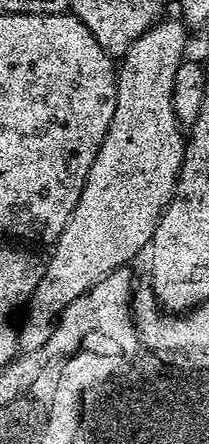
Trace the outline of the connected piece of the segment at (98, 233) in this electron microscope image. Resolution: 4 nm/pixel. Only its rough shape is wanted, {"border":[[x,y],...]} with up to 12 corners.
{"border":[[163,17],[117,64],[116,113],[17,324],[149,248],[174,197],[188,28]]}

